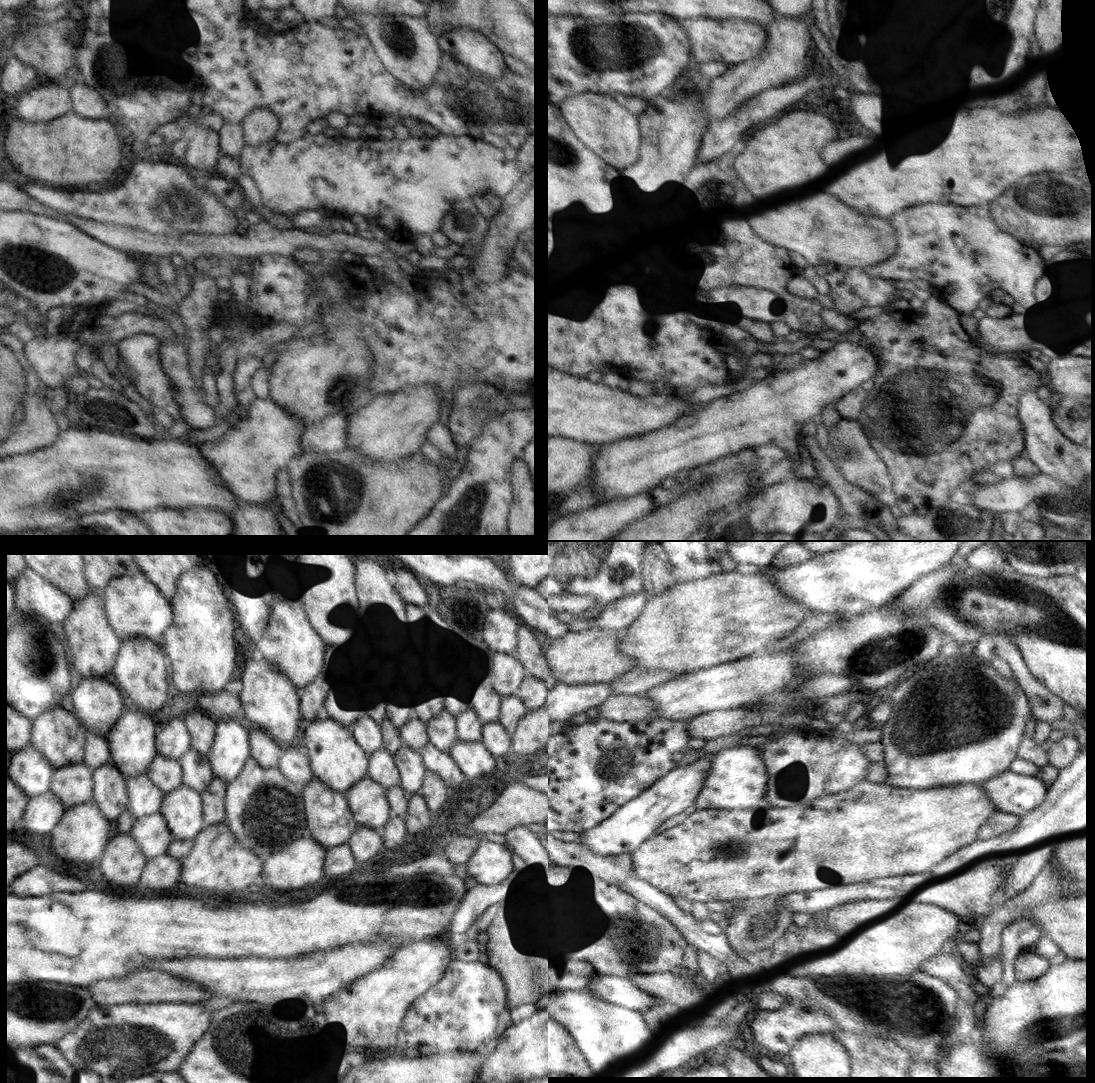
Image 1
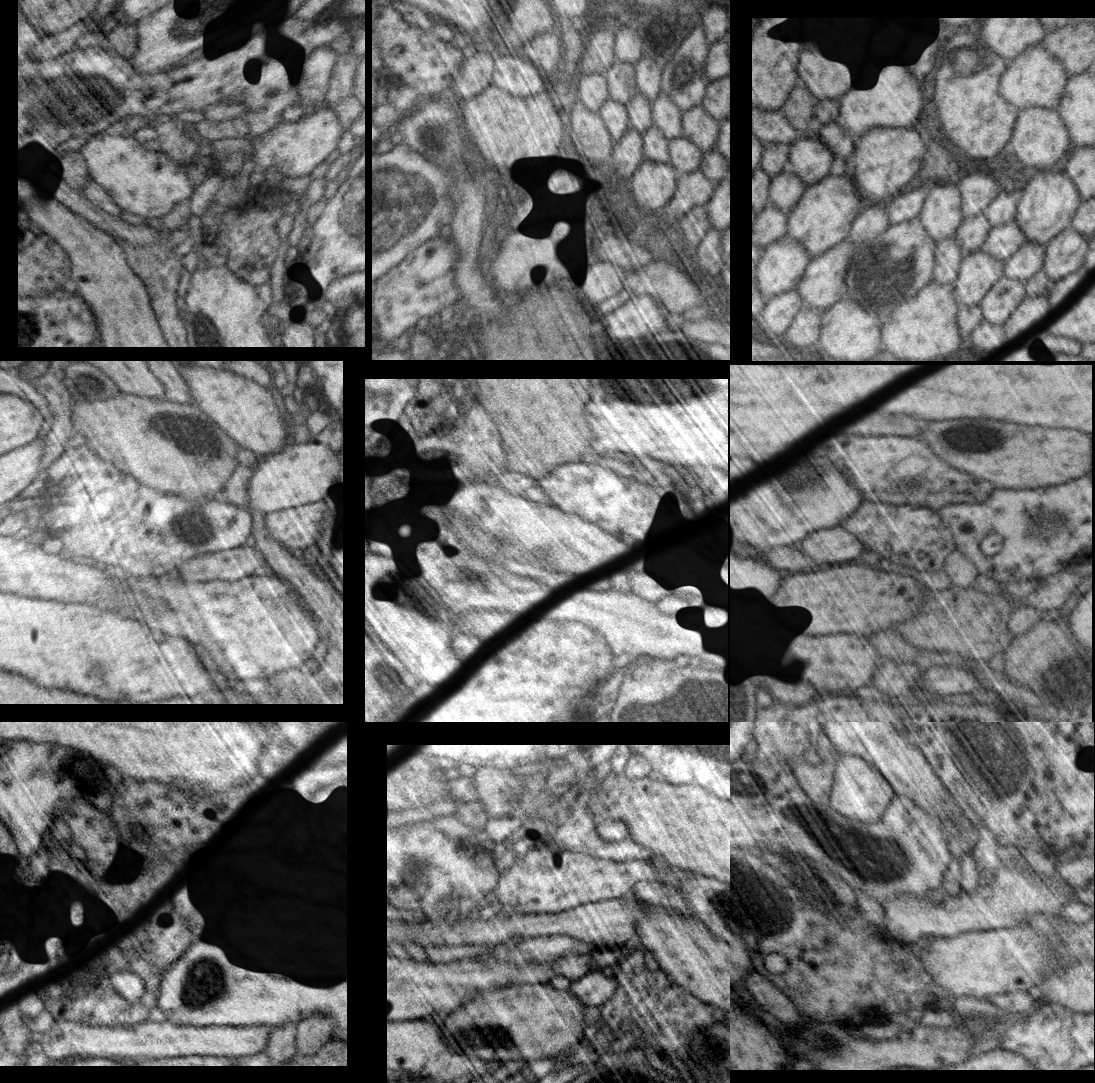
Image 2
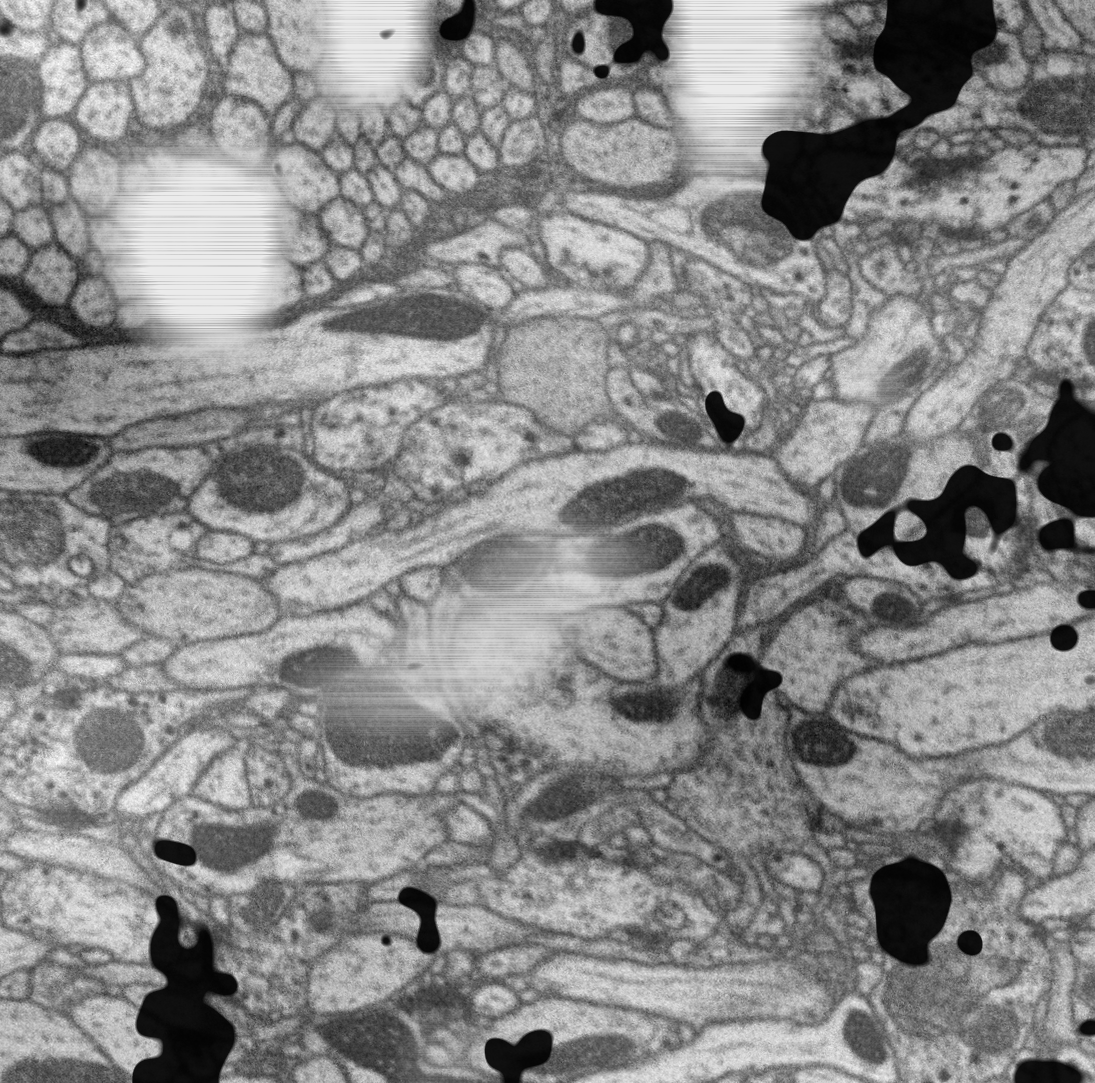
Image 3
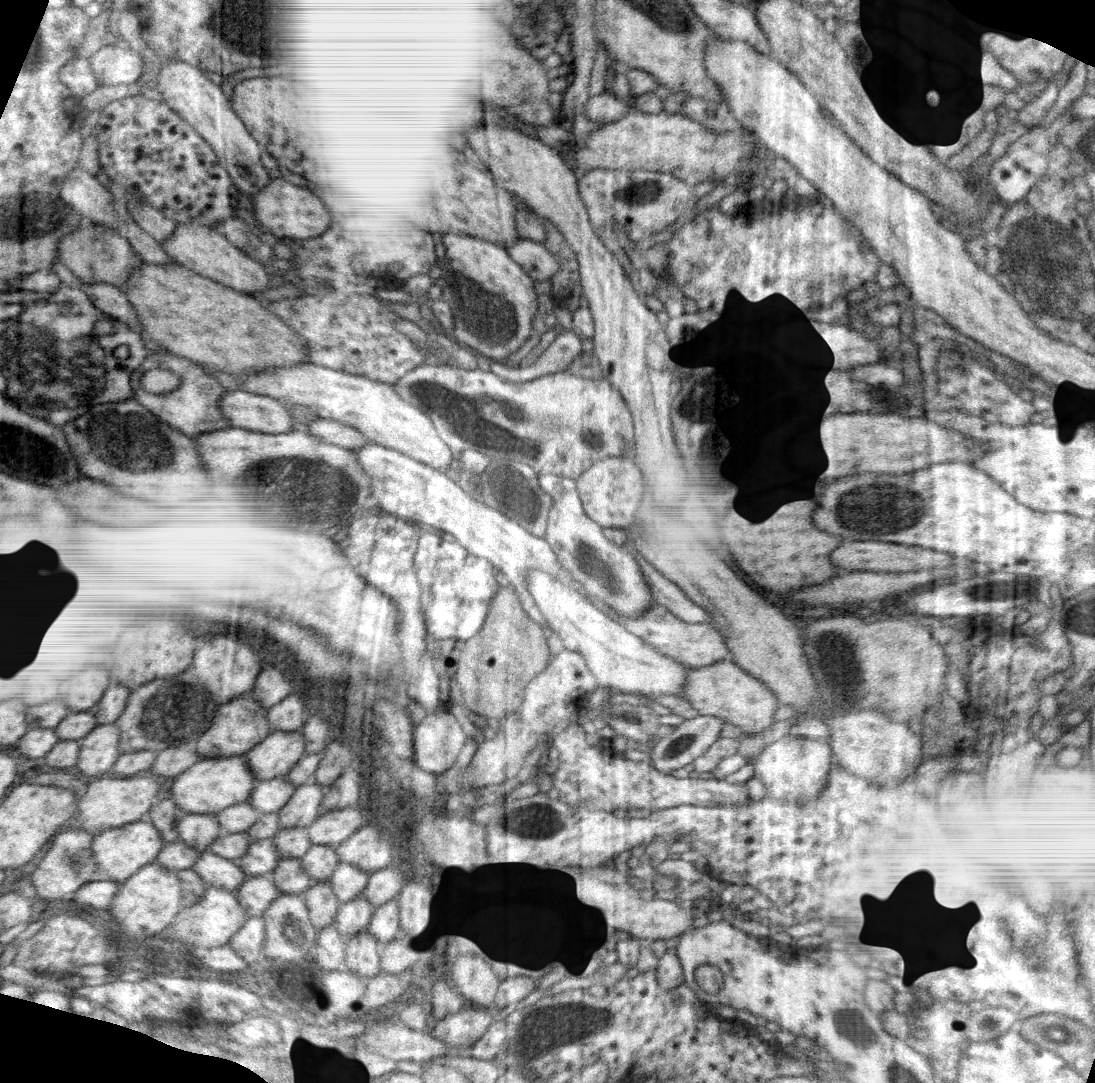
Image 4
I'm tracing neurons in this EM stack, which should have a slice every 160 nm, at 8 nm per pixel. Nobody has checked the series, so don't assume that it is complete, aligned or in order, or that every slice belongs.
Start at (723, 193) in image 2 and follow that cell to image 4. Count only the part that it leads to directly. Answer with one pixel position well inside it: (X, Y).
(302, 809)

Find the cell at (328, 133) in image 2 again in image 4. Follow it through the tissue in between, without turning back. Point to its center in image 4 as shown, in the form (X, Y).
(817, 995)

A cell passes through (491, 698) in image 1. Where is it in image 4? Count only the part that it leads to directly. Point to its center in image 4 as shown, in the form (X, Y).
(353, 917)

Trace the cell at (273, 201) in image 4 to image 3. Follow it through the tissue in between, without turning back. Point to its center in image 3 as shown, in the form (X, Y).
(227, 783)

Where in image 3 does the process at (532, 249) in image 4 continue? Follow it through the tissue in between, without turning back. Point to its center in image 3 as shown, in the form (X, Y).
(466, 826)

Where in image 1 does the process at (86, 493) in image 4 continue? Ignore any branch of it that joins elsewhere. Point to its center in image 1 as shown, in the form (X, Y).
(153, 987)

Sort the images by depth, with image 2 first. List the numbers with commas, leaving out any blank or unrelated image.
2, 3, 1, 4

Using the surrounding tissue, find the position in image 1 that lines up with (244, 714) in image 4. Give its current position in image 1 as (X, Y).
(330, 846)

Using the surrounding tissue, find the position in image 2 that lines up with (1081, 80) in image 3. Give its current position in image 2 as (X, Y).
(62, 81)

